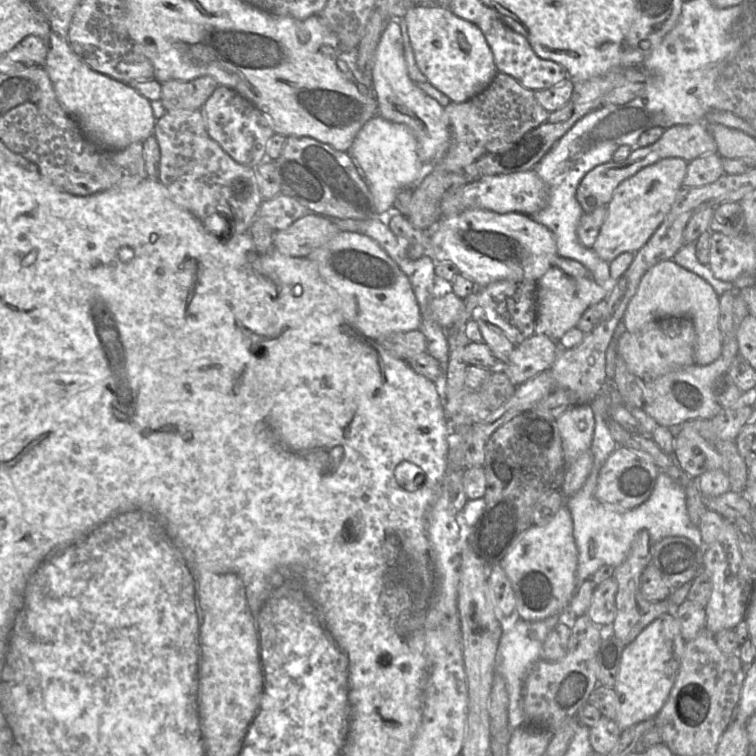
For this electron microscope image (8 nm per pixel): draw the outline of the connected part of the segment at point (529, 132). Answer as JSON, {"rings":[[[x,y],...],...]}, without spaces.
{"rings":[[[618,67],[609,72],[574,82],[568,103],[555,112],[546,111],[536,100],[534,91],[522,86],[512,76],[498,72],[489,86],[473,98],[462,102],[450,102],[444,110],[450,123],[451,139],[443,157],[434,163],[432,170],[444,170],[464,178],[465,185],[486,176],[508,175],[532,170],[552,146],[565,135],[574,124],[590,112],[601,107],[602,99],[613,89],[622,86],[639,67]]]}

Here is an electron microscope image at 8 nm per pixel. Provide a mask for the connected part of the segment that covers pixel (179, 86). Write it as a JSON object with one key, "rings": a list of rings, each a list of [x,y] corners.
{"rings":[[[211,76],[191,81],[169,80],[162,84],[161,102],[167,112],[200,109],[219,86]]]}

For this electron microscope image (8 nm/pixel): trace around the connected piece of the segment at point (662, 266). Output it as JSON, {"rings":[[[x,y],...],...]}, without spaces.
{"rings":[[[668,259],[654,265],[642,277],[635,295],[627,306],[623,323],[627,331],[636,332],[660,318],[690,319],[696,333],[694,363],[707,366],[715,361],[722,351],[723,337],[719,328],[719,311],[719,296],[714,288],[697,274]]]}

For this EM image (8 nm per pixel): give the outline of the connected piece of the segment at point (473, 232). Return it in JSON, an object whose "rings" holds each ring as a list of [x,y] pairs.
{"rings":[[[468,209],[454,216],[442,217],[429,228],[432,244],[432,257],[435,262],[451,261],[460,274],[474,282],[476,288],[484,288],[499,280],[516,280],[537,282],[553,266],[553,257],[557,255],[554,234],[532,217],[509,212],[499,214],[485,209]]]}

